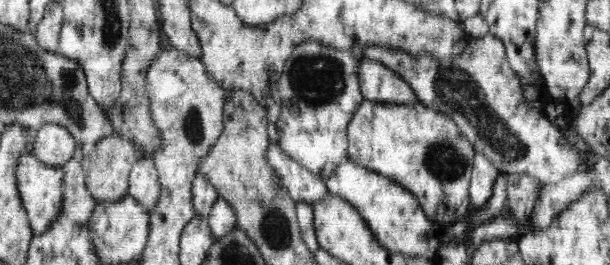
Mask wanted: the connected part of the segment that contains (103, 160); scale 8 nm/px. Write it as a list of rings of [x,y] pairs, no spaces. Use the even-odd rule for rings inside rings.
[[[120,135],[102,138],[95,145],[94,149],[88,154],[84,154],[82,161],[88,192],[92,194],[92,197],[98,203],[110,203],[121,200],[128,195],[129,174],[136,161],[136,144],[132,143],[128,138]]]

